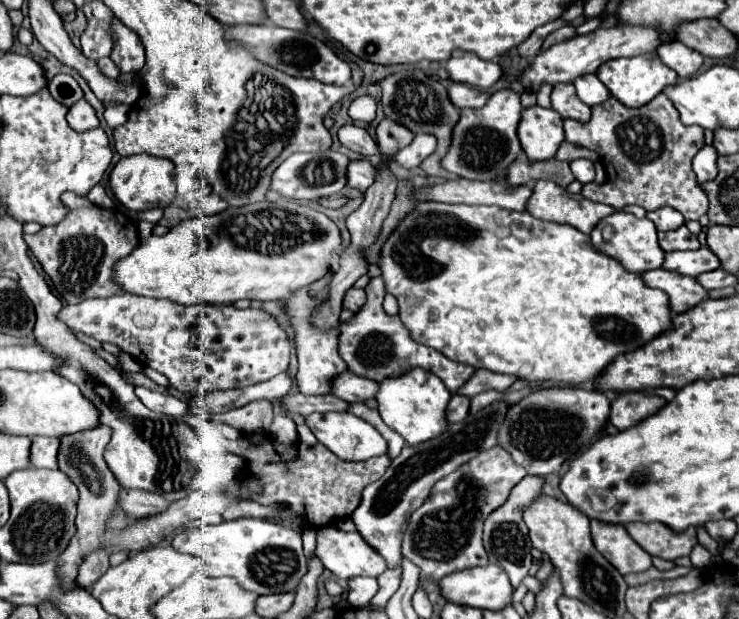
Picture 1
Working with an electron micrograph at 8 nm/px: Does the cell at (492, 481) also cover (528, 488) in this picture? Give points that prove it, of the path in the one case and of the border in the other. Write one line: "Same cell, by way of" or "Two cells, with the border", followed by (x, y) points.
Two cells, with the border (483, 535), (484, 522), (489, 513), (492, 513), (503, 505), (505, 501), (508, 501), (510, 492), (515, 488), (515, 485), (520, 483), (528, 474)

